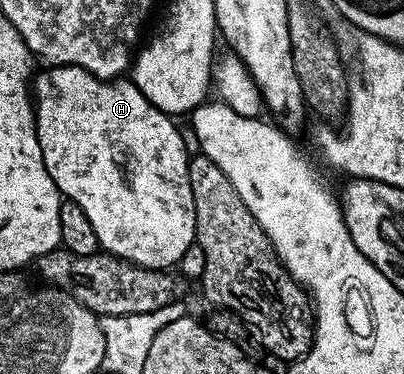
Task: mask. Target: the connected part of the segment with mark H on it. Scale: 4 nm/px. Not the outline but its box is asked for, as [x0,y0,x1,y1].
[32,65,195,269]

